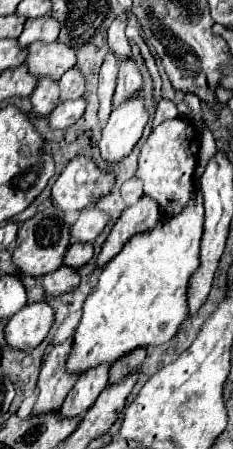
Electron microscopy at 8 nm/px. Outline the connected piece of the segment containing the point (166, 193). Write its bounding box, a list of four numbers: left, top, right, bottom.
[134,117,200,221]

